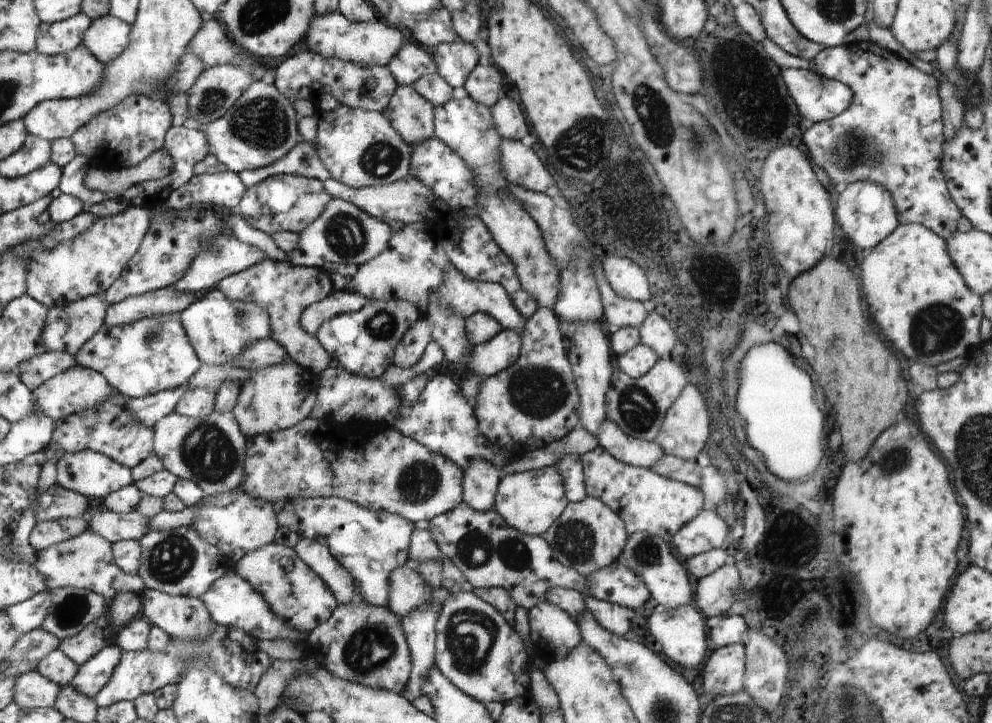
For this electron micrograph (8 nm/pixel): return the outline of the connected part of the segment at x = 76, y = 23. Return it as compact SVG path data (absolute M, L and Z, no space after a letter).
M80 12L63 21L42 23L39 51L48 56L63 55L84 43L85 32L93 20Z

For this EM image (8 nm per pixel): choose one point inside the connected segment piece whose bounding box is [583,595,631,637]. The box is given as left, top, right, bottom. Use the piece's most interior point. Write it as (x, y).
(615, 618)

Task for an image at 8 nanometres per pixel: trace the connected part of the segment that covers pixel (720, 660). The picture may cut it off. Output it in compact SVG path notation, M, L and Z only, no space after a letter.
M726 645L712 650L708 657L708 670L704 666L704 692L708 694L728 695L742 690L744 682L744 646Z

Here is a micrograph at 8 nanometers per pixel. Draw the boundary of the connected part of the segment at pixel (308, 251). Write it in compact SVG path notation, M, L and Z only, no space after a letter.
M334 199L334 204L330 204L330 208L325 208L318 219L310 223L304 231L300 231L297 235L299 238L298 246L286 253L290 256L290 264L323 268L324 264L328 262L328 264L356 264L356 266L360 267L368 263L370 259L376 258L390 245L389 240L392 238L392 229L385 221L370 216L350 201Z

